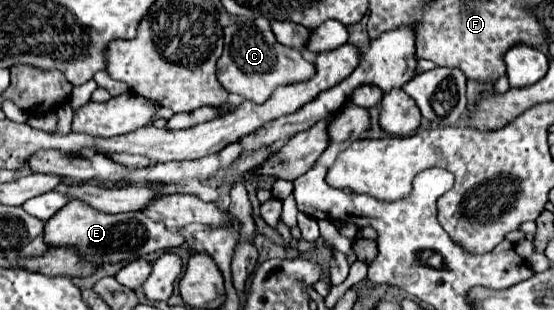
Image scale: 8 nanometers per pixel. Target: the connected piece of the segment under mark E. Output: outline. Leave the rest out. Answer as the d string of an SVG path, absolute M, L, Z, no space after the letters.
M73 199L71 203L67 203L61 211L57 211L47 221L43 239L45 239L47 245L55 245L55 247L67 245L67 247L73 247L87 261L93 261L97 265L129 261L129 259L137 259L137 257L155 253L155 241L159 241L159 247L163 247L163 249L181 247L185 243L185 237L181 233L167 231L165 225L145 217L143 213L109 215L109 213L101 213L101 211L93 209L91 205L85 205L79 199Z

